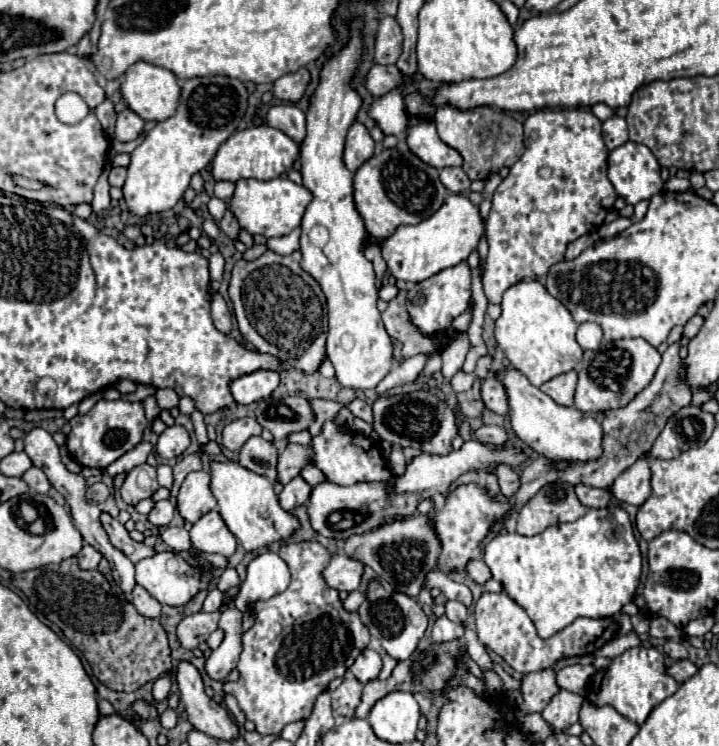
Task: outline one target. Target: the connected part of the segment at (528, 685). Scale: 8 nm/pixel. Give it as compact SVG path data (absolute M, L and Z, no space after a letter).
M553 668L525 674L521 680L521 692L525 692L525 700L515 708L515 716L521 720L529 712L541 712L559 690L561 688L557 684Z

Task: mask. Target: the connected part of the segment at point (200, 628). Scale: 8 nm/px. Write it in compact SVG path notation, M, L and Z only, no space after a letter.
M199 612L199 614L191 614L185 616L179 626L177 626L177 636L183 648L187 650L195 650L201 642L205 642L209 638L211 632L217 630L217 622L219 622L221 612Z

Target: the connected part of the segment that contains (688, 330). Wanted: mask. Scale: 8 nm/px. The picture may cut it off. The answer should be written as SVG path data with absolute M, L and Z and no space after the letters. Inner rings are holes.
M695 314L695 316L693 316L693 318L689 318L689 320L687 320L687 324L683 326L683 334L685 334L687 338L693 338L693 336L699 332L701 324L703 324L703 316Z

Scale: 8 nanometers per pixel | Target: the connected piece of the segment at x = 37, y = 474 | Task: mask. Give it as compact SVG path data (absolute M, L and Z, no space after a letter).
M35 466L29 468L29 470L23 474L23 480L29 484L31 490L35 490L35 492L39 492L39 494L47 494L49 488L51 488L45 472L43 472L41 468L35 468Z

